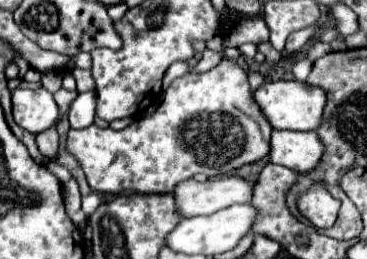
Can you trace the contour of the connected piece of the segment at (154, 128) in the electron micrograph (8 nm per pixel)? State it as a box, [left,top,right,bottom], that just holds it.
[66,57,272,195]

